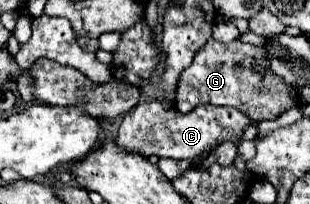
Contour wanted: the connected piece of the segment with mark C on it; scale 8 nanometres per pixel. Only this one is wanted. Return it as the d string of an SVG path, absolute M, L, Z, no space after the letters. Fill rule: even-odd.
M141 100L135 110L127 112L117 134L117 142L127 150L141 150L145 156L159 156L159 158L191 158L199 160L205 158L213 148L217 148L225 140L239 140L243 128L251 124L251 120L235 108L221 108L221 106L197 106L195 110L183 114L175 108L163 108L163 102Z

